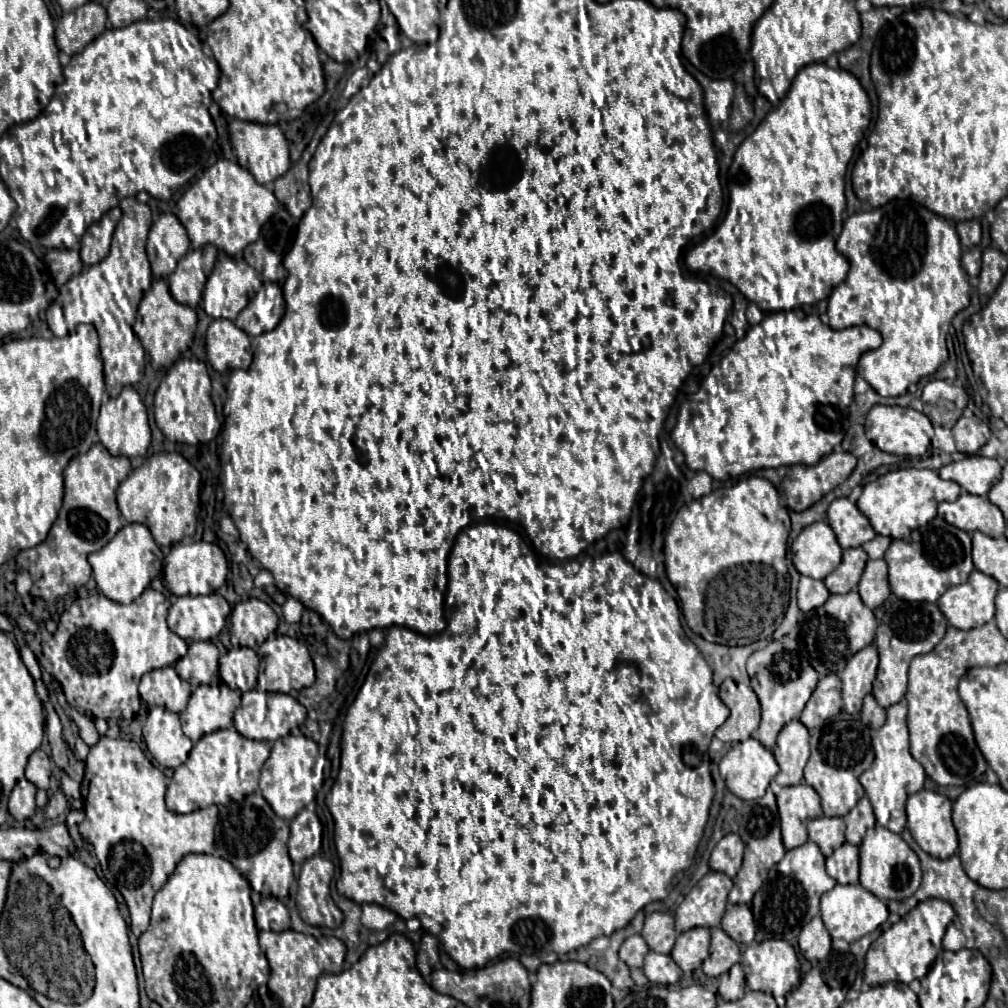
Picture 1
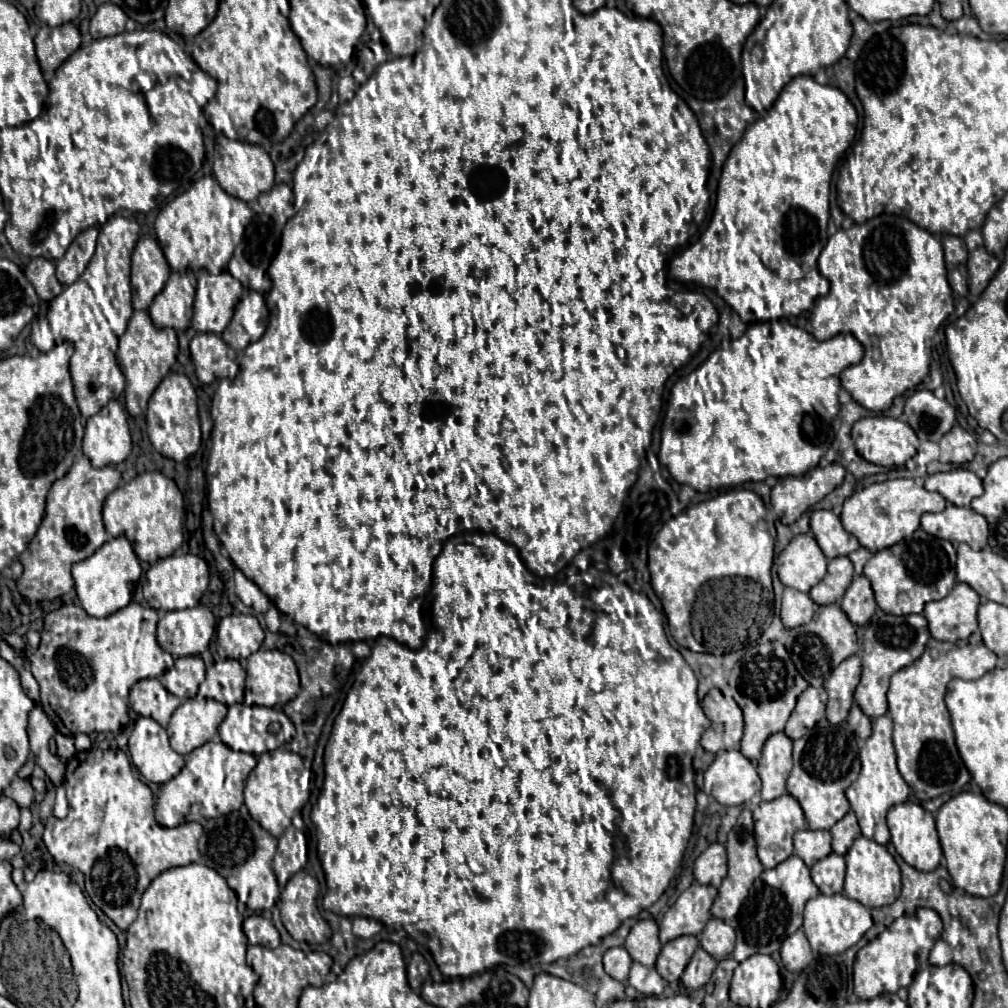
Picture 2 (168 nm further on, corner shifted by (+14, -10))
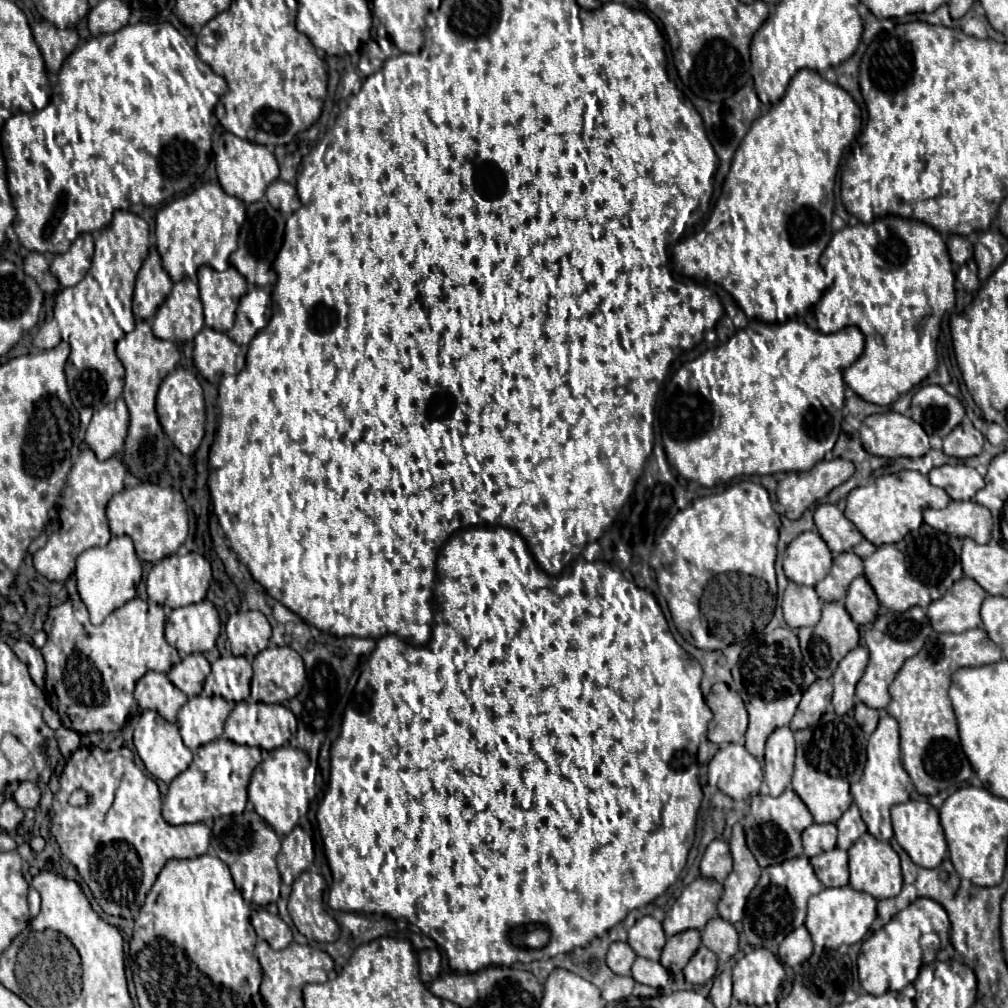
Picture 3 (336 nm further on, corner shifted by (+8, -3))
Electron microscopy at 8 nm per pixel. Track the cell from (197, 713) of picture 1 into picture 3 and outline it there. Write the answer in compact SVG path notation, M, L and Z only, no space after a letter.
M190 697L182 705L176 721L184 745L196 751L200 745L218 739L224 731L224 721L232 709L234 703L224 701L222 697Z

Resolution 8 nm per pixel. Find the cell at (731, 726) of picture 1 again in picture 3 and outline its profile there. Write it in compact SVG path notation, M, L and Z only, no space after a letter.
M716 683L706 703L714 713L708 725L708 739L712 743L744 743L748 713L740 695L726 683Z

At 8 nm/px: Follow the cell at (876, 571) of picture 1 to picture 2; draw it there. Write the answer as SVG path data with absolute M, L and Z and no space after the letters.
M854 576L840 606L852 624L864 626L870 620L870 616L876 612L876 600L870 580L866 576Z

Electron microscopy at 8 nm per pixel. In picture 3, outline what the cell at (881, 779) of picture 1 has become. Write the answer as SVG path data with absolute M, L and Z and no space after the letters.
M882 713L880 723L876 731L868 739L868 757L860 781L850 785L850 793L854 797L854 803L860 809L860 815L868 827L868 831L880 839L890 841L892 839L892 823L890 823L890 809L892 805L906 803L910 799L910 793L914 789L908 773L902 767L900 761L900 745L898 745L898 723L888 713Z

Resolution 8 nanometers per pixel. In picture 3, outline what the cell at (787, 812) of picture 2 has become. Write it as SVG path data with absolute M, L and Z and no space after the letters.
M788 787L782 795L770 797L770 795L754 795L750 801L750 811L744 817L744 835L746 835L746 845L756 857L760 867L768 865L778 865L786 859L794 859L802 855L802 841L800 833L812 825L814 819L808 811L808 807L796 797L792 787Z

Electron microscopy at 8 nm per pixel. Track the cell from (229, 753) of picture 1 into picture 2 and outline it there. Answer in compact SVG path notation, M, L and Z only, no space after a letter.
M206 742L186 756L186 764L172 780L162 784L156 800L156 822L168 828L202 820L218 818L234 812L244 804L244 780L256 766L256 758L246 752L234 752L226 744Z

